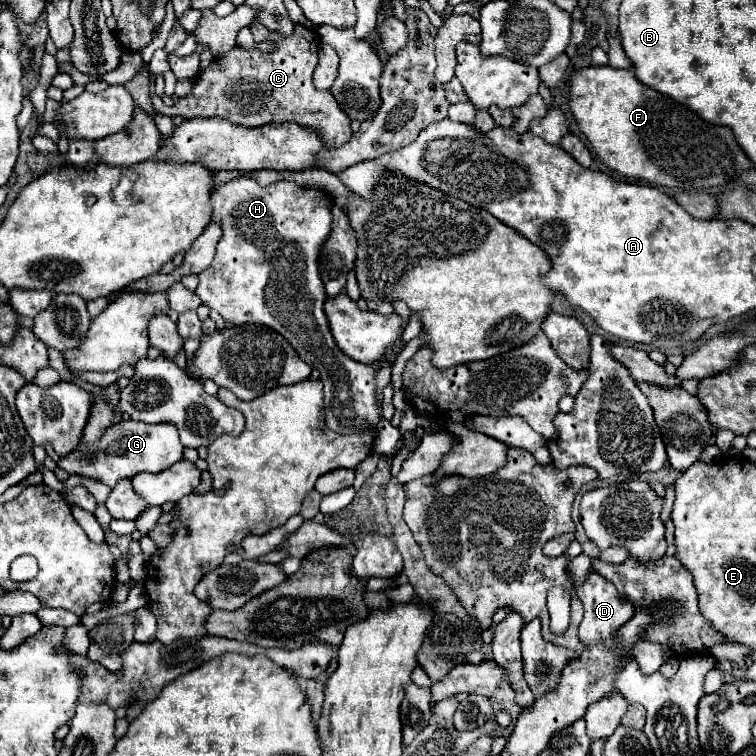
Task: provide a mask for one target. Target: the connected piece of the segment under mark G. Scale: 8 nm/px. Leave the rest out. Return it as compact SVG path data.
M122 420L108 428L108 432L104 432L100 444L92 448L92 460L88 460L88 464L80 464L80 456L76 456L76 452L62 456L56 464L68 474L88 476L112 488L122 478L132 478L138 472L160 472L180 462L182 450L184 446L180 444L178 430L174 428L174 424L144 424L138 420Z

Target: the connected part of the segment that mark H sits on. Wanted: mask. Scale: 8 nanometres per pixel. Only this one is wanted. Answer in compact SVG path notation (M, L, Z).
M236 178L212 192L212 206L212 222L220 222L224 234L218 242L214 262L210 268L198 274L200 284L196 294L200 296L202 304L210 310L216 310L224 320L232 324L264 324L282 334L298 352L298 356L302 356L304 362L308 360L308 364L320 372L320 380L324 384L324 422L330 430L344 430L344 434L354 434L368 426L372 434L376 434L376 424L382 420L374 394L376 370L372 364L356 362L340 352L322 310L326 292L318 274L318 256L324 240L330 236L330 198L322 190L304 188L288 180L262 188L252 178Z

